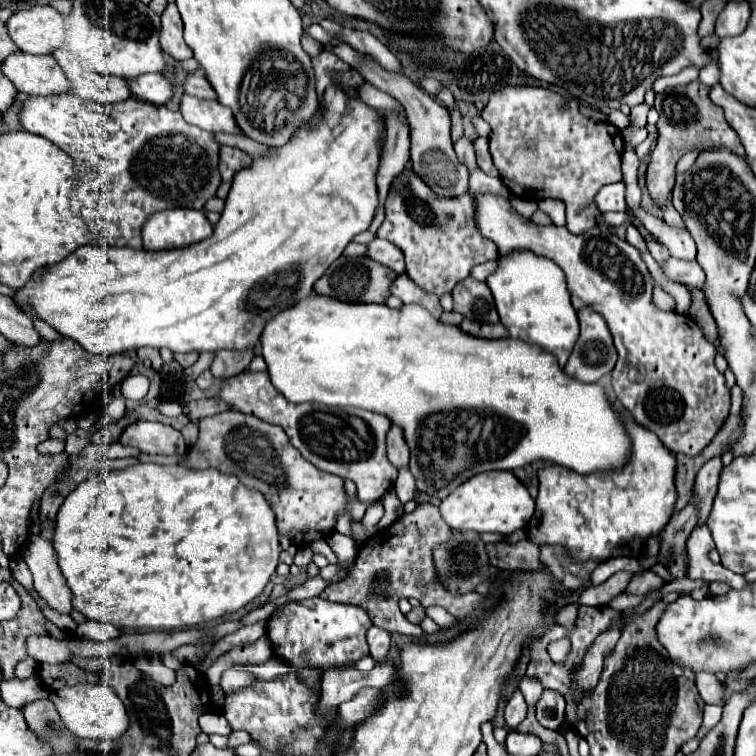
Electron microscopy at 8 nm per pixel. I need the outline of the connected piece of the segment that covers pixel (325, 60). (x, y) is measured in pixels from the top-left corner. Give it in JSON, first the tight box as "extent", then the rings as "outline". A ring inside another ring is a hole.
{"extent":[312,51,350,97],"outline":[[[322,51],[322,53],[312,61],[312,65],[314,65],[314,77],[316,77],[316,93],[318,93],[318,97],[324,95],[324,89],[326,89],[328,85],[342,85],[342,83],[336,83],[336,81],[328,75],[328,71],[348,71],[348,69],[350,69],[348,63],[344,63],[340,57],[336,57],[336,55],[330,53],[330,51]]]}

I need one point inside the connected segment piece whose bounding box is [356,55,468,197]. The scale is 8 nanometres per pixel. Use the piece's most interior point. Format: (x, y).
(434, 160)

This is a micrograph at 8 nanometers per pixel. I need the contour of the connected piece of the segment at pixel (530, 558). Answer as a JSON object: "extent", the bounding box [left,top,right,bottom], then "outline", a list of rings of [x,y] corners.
{"extent":[486,539,540,571],"outline":[[[528,539],[518,543],[490,543],[486,545],[490,563],[504,571],[538,571],[540,563],[540,547]]]}

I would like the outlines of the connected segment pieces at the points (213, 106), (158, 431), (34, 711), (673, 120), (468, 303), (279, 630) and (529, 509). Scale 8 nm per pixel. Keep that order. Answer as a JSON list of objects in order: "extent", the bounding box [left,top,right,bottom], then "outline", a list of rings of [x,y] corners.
[{"extent":[180,95,242,135],"outline":[[[184,95],[180,111],[190,125],[196,125],[204,131],[242,135],[242,129],[238,129],[238,123],[234,121],[234,113],[230,113],[230,109],[218,101],[204,101]]]},{"extent":[120,421,188,455],"outline":[[[136,421],[128,425],[120,443],[150,455],[182,455],[188,449],[180,431],[158,421]]]},{"extent":[22,699,76,755],"outline":[[[40,699],[40,701],[28,703],[22,711],[24,711],[26,723],[30,725],[30,729],[38,737],[48,741],[54,747],[56,755],[66,755],[66,753],[76,751],[74,735],[62,725],[60,715],[50,699]]]},{"extent":[646,81,744,209],"outline":[[[692,81],[690,85],[674,87],[670,91],[656,95],[654,107],[660,113],[660,119],[658,119],[660,139],[658,139],[654,151],[650,153],[652,161],[648,163],[648,171],[646,171],[646,187],[648,187],[648,193],[652,195],[654,203],[658,205],[658,209],[662,209],[666,205],[666,197],[670,195],[670,191],[674,187],[678,159],[684,153],[688,153],[692,147],[714,149],[714,147],[722,145],[722,147],[730,149],[732,153],[744,157],[744,147],[742,147],[736,131],[726,123],[722,109],[710,101],[708,91],[710,91],[710,87],[702,85],[702,81]]]},{"extent":[452,277,498,323],"outline":[[[468,277],[466,281],[460,281],[452,293],[454,311],[480,323],[498,323],[498,311],[486,281],[474,281],[474,277]]]},{"extent":[268,597,372,667],"outline":[[[320,597],[288,603],[282,613],[268,623],[268,637],[272,641],[274,655],[294,667],[340,667],[354,663],[368,655],[366,631],[372,627],[370,617],[364,609],[354,605],[330,603]]]},{"extent":[440,471,534,535],"outline":[[[490,471],[474,475],[470,481],[454,489],[454,493],[450,493],[440,503],[440,513],[444,521],[454,529],[510,535],[528,525],[534,515],[534,499],[512,471]]]}]

